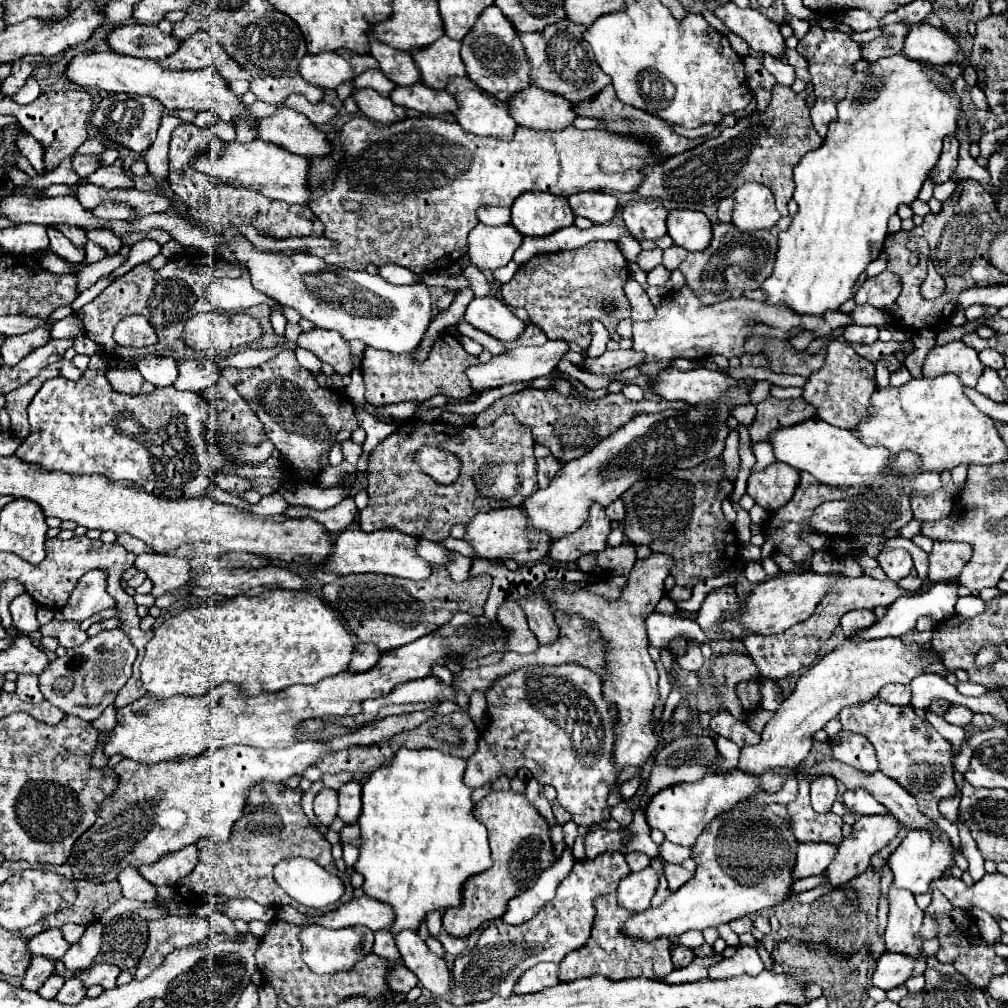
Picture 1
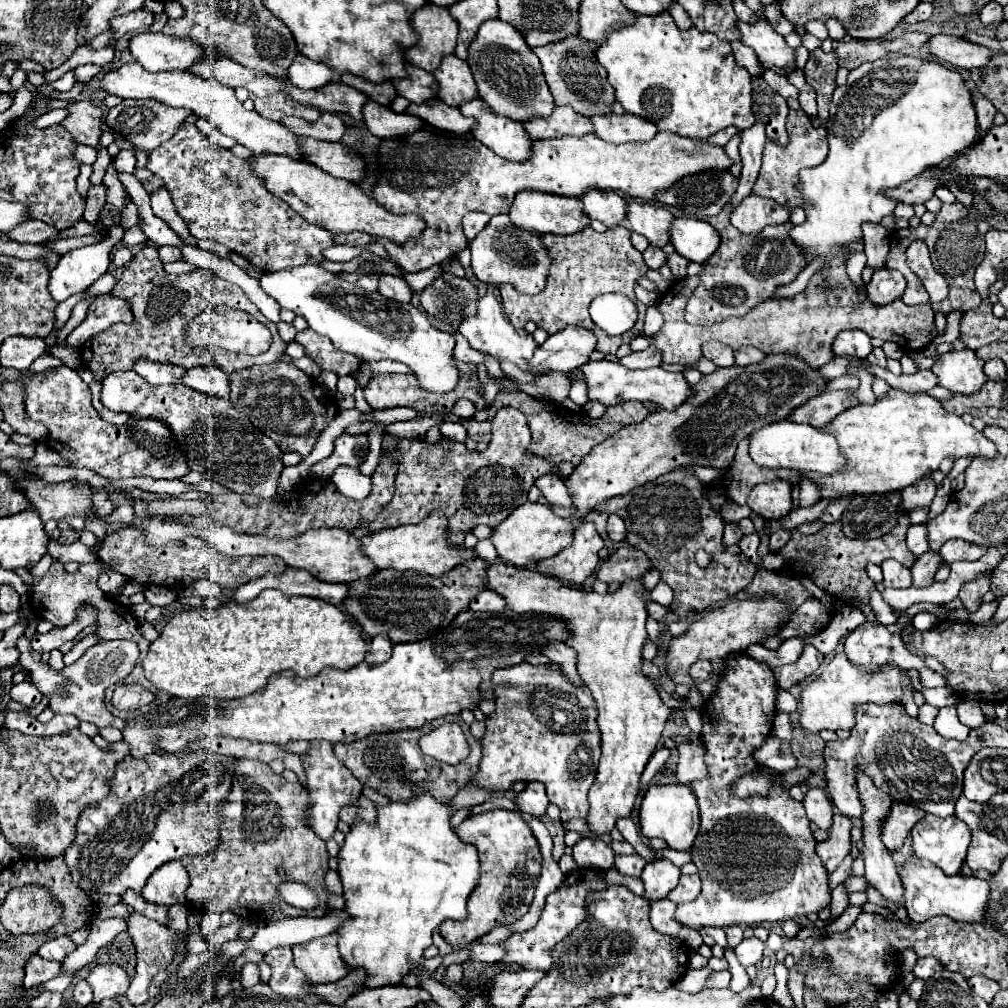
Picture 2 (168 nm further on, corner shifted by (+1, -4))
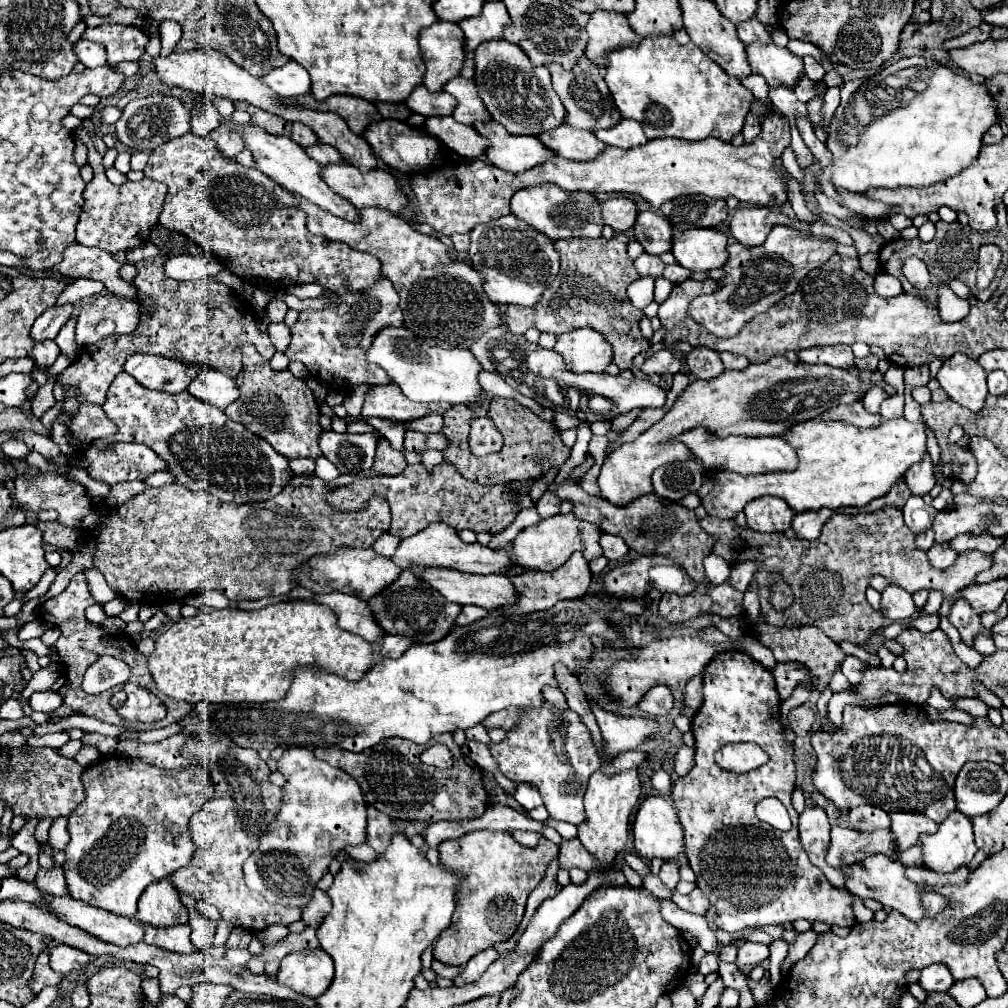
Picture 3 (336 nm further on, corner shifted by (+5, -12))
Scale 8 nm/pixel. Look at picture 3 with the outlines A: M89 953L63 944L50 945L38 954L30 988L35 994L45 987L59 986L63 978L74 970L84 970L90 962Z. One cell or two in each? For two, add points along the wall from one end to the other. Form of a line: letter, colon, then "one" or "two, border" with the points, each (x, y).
A: two, border (49, 948), (49, 965), (64, 976)

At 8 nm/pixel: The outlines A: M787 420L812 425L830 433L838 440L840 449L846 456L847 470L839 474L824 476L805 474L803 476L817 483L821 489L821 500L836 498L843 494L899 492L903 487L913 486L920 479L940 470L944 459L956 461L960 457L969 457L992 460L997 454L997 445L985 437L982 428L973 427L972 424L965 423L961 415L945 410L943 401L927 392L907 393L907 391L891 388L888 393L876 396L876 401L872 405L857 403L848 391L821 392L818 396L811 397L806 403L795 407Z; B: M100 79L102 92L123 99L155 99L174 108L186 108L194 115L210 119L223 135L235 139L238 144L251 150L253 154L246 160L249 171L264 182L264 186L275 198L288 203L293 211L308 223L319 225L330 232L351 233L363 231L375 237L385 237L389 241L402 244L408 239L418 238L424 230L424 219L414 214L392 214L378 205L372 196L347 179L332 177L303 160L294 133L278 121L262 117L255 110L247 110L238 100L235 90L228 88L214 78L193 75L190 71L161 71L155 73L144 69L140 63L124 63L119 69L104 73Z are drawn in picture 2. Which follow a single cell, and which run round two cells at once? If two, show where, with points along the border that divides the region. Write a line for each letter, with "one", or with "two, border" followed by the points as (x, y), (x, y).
A: two, border (858, 404), (845, 408), (821, 428)
B: two, border (253, 154), (277, 152), (294, 158), (301, 158)

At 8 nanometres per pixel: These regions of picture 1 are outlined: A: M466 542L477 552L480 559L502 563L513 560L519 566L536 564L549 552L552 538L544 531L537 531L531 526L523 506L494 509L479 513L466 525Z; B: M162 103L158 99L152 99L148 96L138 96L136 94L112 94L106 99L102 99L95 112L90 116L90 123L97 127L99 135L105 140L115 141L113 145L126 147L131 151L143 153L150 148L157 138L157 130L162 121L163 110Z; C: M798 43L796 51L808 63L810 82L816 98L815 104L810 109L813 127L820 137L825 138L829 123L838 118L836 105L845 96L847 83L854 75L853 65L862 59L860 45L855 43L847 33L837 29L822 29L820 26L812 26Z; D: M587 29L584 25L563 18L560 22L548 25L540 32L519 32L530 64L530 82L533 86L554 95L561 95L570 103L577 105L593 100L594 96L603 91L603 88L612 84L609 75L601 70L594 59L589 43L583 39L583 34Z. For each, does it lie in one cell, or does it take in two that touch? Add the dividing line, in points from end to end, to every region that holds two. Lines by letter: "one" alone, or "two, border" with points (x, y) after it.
A: one
B: one
C: one
D: one

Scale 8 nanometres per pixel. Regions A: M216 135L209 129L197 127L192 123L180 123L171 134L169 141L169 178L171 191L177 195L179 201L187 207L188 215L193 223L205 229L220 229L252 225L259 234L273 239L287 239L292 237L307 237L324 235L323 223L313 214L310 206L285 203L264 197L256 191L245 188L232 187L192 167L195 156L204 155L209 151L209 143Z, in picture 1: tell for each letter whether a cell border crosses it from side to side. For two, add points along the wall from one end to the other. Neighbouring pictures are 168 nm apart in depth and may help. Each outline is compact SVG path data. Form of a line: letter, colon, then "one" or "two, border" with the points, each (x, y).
A: one

